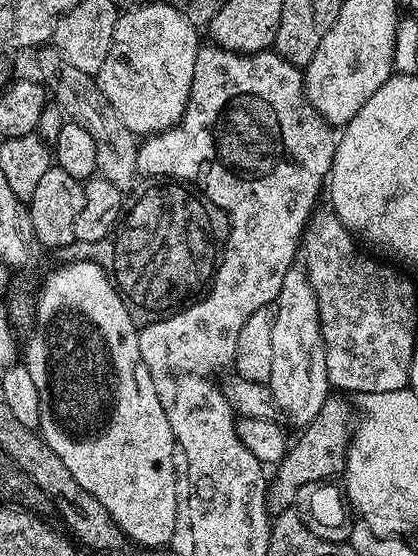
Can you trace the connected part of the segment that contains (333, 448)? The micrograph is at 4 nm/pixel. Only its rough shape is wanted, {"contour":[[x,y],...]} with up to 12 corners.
{"contour":[[330,394],[289,445],[271,504],[345,471],[355,408]]}

